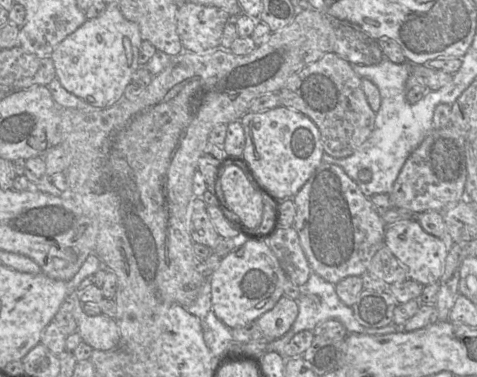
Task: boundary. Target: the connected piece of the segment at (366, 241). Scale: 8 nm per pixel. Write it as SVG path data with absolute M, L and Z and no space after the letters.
M321 162L302 188L292 198L296 214L293 228L297 231L300 245L308 264L315 274L333 285L349 276L363 276L372 257L384 245L386 225L371 200L345 171L335 164Z

